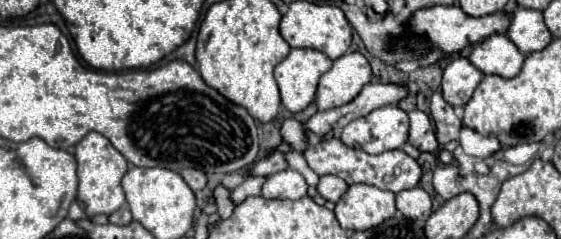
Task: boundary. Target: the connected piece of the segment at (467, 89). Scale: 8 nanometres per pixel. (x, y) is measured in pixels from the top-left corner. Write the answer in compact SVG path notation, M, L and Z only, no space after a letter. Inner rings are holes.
M454 58L442 76L444 100L452 106L464 106L470 100L474 88L480 84L482 76L484 74L472 66L468 58Z

